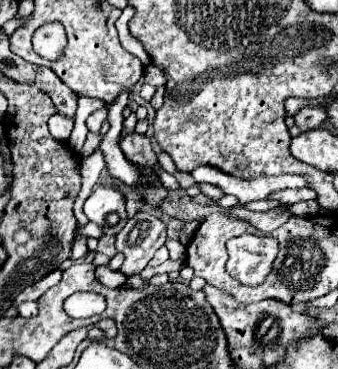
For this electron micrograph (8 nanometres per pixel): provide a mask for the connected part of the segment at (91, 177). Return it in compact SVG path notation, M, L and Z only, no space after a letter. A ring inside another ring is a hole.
M100 148L95 150L95 154L91 154L91 156L83 158L83 162L81 162L83 188L81 188L81 192L79 192L77 200L75 200L75 216L77 216L79 224L85 224L85 222L87 222L87 218L85 218L85 214L83 214L83 210L81 210L81 208L83 208L85 198L91 194L93 186L97 184L99 174L101 174L101 170L103 170L103 168L105 168L105 162L103 162L103 154Z

